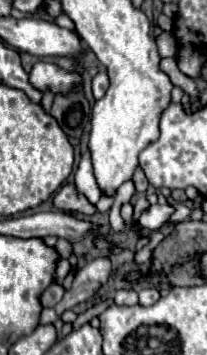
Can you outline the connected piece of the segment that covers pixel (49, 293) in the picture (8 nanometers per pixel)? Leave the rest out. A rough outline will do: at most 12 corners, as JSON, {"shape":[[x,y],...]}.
{"shape":[[56,280],[40,294],[42,308],[54,308],[64,296]]}

